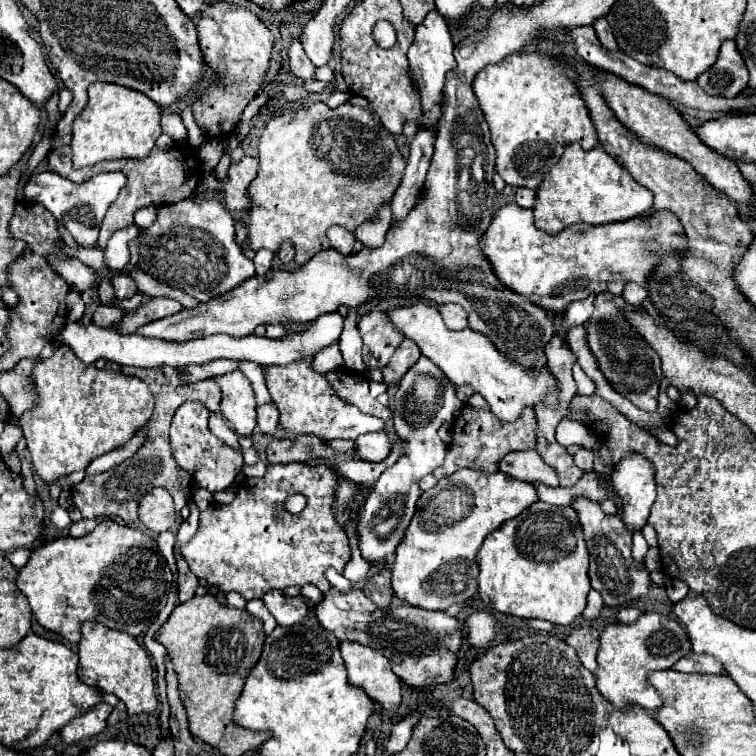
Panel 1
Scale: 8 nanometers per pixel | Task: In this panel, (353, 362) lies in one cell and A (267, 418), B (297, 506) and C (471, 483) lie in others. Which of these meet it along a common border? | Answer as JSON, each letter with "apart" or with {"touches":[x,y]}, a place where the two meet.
{"A":"apart","B":"apart","C":"apart"}

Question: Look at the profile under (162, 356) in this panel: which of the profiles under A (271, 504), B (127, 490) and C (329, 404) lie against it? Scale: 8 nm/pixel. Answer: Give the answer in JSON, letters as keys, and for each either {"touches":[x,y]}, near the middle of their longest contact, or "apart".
{"A":"apart","B":{"touches":[141,367]},"C":{"touches":[289,362]}}

